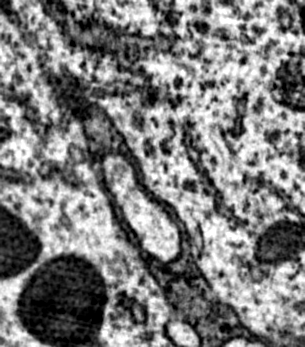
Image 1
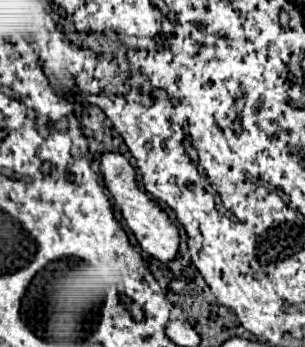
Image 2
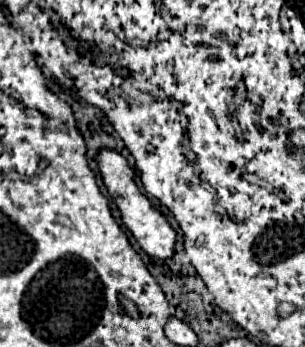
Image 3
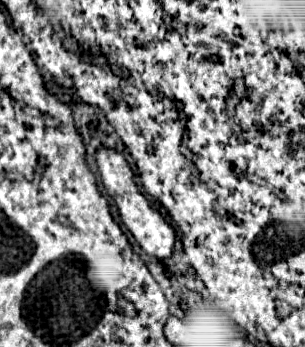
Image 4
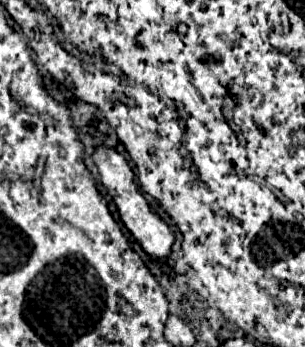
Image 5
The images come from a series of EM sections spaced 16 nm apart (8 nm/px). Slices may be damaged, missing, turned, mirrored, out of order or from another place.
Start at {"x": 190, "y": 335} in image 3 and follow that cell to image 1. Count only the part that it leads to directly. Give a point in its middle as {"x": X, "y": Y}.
{"x": 182, "y": 333}

